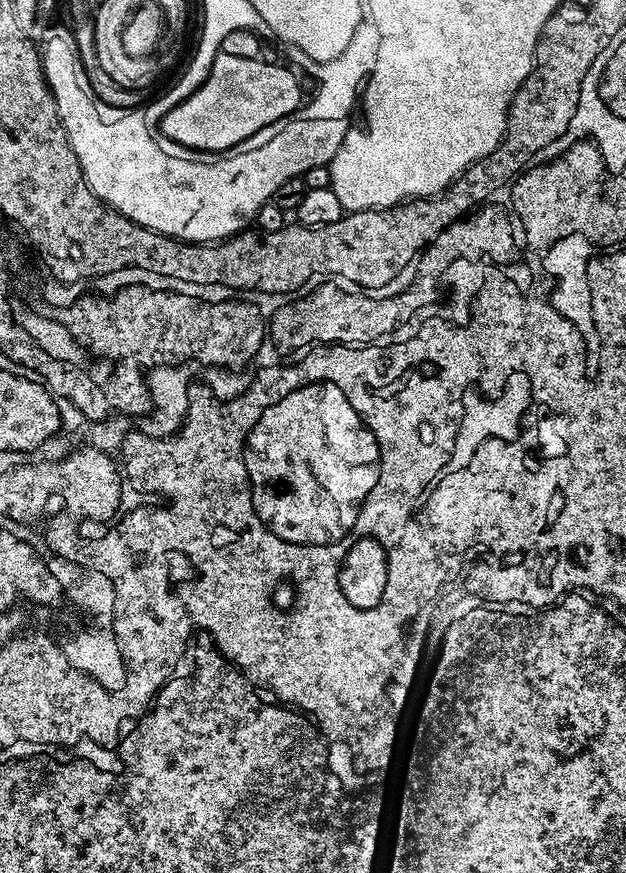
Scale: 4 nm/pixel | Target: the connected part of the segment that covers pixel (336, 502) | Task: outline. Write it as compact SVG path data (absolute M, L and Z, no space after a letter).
M327 382L304 384L298 390L286 394L286 398L274 402L274 406L270 406L261 414L256 425L250 430L248 439L244 441L244 465L248 471L248 484L252 488L253 501L276 500L279 496L308 496L308 508L263 508L263 506L260 506L256 509L258 518L263 522L265 529L267 529L269 533L272 531L285 545L315 544L317 541L339 542L343 540L344 537L351 532L352 527L355 526L356 519L360 513L360 507L370 494L370 490L376 485L376 474L379 462L380 451L378 450L378 442L374 438L374 434L364 424L363 418L356 413L354 406L350 406L346 394L342 394L342 390L338 390L338 386Z

